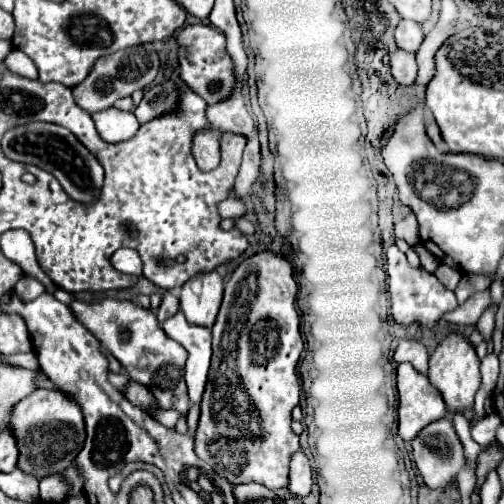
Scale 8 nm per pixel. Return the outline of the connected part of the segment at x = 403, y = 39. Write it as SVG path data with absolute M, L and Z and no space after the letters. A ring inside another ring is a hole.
M401 20L397 30L395 30L395 40L397 40L397 46L405 52L417 52L421 42L423 42L423 32L421 32L421 26L415 24L413 20Z

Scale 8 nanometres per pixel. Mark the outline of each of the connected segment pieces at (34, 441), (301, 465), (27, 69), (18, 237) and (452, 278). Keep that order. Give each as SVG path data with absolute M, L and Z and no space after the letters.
M35 390L15 406L13 420L9 424L15 430L19 444L19 468L37 478L63 472L73 464L85 444L83 414L75 398L59 390Z
M299 450L293 460L291 460L291 474L289 474L289 484L287 490L293 492L295 496L307 496L313 484L313 474L307 456Z
M13 48L13 50L15 51L11 51L4 60L7 68L11 68L11 72L15 72L19 76L35 80L37 78L37 68L35 68L33 60L27 54L23 54L21 50L17 48Z
M9 230L9 232L5 232L1 236L1 248L3 248L3 254L9 260L13 260L15 264L19 264L27 276L35 276L39 282L43 282L45 292L53 294L57 290L57 286L49 280L49 276L37 264L33 240L25 230Z
M439 264L439 268L435 270L435 276L437 276L449 290L453 290L453 288L457 286L459 278L461 278L461 274L459 274L457 270L453 270L453 268L445 266L445 264Z

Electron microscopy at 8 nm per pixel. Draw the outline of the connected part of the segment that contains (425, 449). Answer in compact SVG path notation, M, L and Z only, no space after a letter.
M441 418L423 428L411 442L411 446L413 446L413 460L423 476L423 482L431 490L449 490L451 486L455 486L459 472L465 468L465 454L463 454L463 444L459 442L455 430L451 428L449 418Z

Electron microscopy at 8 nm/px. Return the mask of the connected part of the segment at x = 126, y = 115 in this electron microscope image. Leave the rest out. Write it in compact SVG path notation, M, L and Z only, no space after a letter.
M107 108L93 116L99 136L105 142L125 142L135 136L139 122L133 112L121 112L117 108Z

